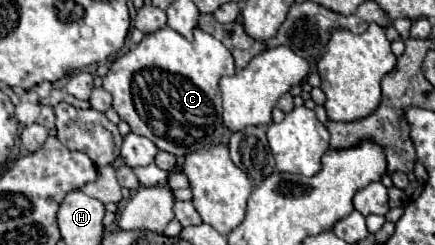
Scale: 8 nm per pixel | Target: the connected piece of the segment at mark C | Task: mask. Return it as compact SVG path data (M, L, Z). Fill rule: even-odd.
M162 28L154 34L144 36L144 40L118 58L108 74L104 76L104 88L112 94L114 102L112 108L118 112L118 116L130 124L132 132L138 136L150 138L158 150L170 152L178 158L184 158L192 152L204 150L212 144L216 144L222 136L222 98L220 98L220 88L218 82L222 76L234 76L236 66L230 50L210 36L208 32L196 28L194 42L188 42L182 34L178 34L172 28Z

